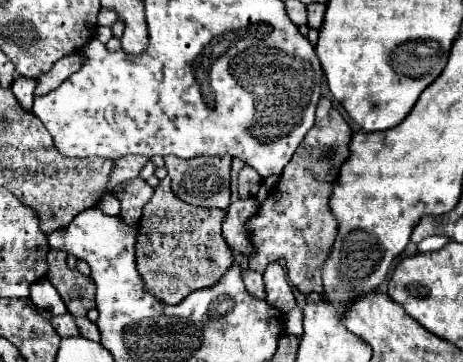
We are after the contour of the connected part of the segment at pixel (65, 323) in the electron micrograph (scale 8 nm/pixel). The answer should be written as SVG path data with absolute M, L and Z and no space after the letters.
M70 313L50 317L50 323L52 323L52 327L56 329L56 333L62 339L66 339L66 335L80 335L80 331L78 331L78 327L74 323L74 315L70 315Z

